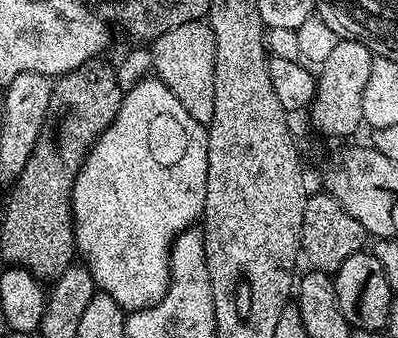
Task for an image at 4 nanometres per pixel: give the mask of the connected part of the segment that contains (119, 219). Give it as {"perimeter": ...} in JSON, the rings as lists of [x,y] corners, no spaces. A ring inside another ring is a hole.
{"perimeter":[[[144,78],[138,81],[137,85],[127,93],[124,93],[119,114],[110,126],[93,142],[89,149],[88,156],[85,157],[85,164],[81,168],[81,173],[75,178],[71,193],[71,211],[73,213],[73,242],[80,259],[83,261],[93,280],[97,283],[100,291],[106,292],[120,308],[126,310],[136,310],[147,308],[165,297],[165,292],[169,288],[169,254],[173,250],[173,241],[181,232],[194,227],[202,219],[205,210],[205,183],[207,182],[207,138],[209,133],[206,125],[196,121],[183,108],[183,103],[171,92],[162,80],[158,78]]]}

